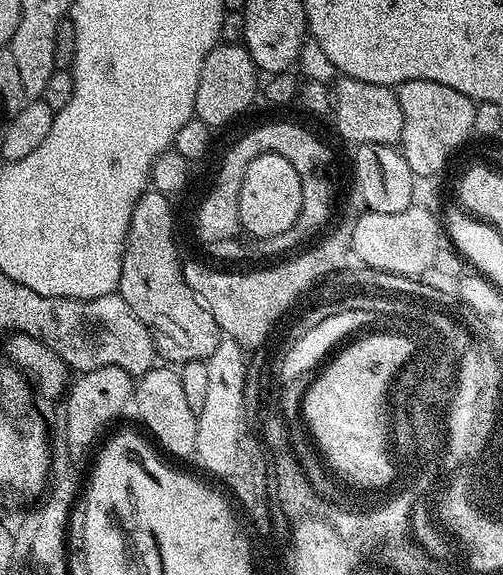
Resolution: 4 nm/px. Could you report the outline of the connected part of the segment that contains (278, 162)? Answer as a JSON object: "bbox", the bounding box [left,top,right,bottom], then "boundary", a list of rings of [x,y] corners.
{"bbox":[238,153,302,241],"boundary":[[[262,153],[246,165],[246,177],[242,177],[242,189],[238,193],[238,217],[241,228],[249,231],[253,240],[263,241],[286,232],[298,221],[301,207],[302,181],[286,157]]]}

